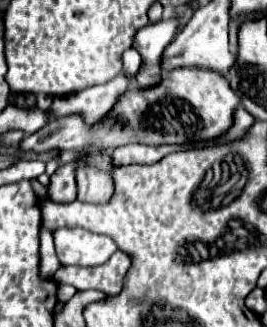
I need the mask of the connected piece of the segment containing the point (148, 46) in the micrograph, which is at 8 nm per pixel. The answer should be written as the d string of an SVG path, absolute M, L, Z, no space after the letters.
M160 20L138 30L134 38L134 48L142 56L142 68L136 74L136 84L140 90L152 88L160 80L160 64L166 46L174 40L178 32L178 20Z

